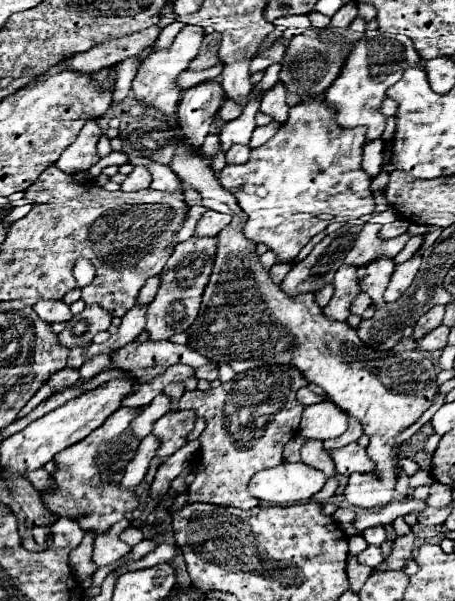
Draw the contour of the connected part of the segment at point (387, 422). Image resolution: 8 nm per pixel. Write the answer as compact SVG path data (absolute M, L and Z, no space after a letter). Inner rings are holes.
M177 136L175 156L171 170L185 186L197 190L203 198L203 206L215 212L227 212L233 216L229 226L219 232L215 266L205 288L199 316L189 326L187 346L207 356L209 360L227 364L237 372L247 372L263 364L291 364L307 382L321 386L331 402L343 412L361 420L371 444L367 454L377 462L377 474L351 474L345 486L345 502L361 508L385 506L393 500L393 488L397 480L397 466L393 456L399 450L393 448L395 436L419 420L419 416L433 404L437 394L437 372L433 362L417 350L381 352L361 344L357 330L347 322L337 322L323 316L314 294L301 294L289 298L279 284L273 284L263 270L259 256L255 254L255 242L243 236L247 222L245 212L237 206L231 192L219 186L211 162L195 148L187 144L183 136ZM343 350L359 350L359 354L345 356Z

